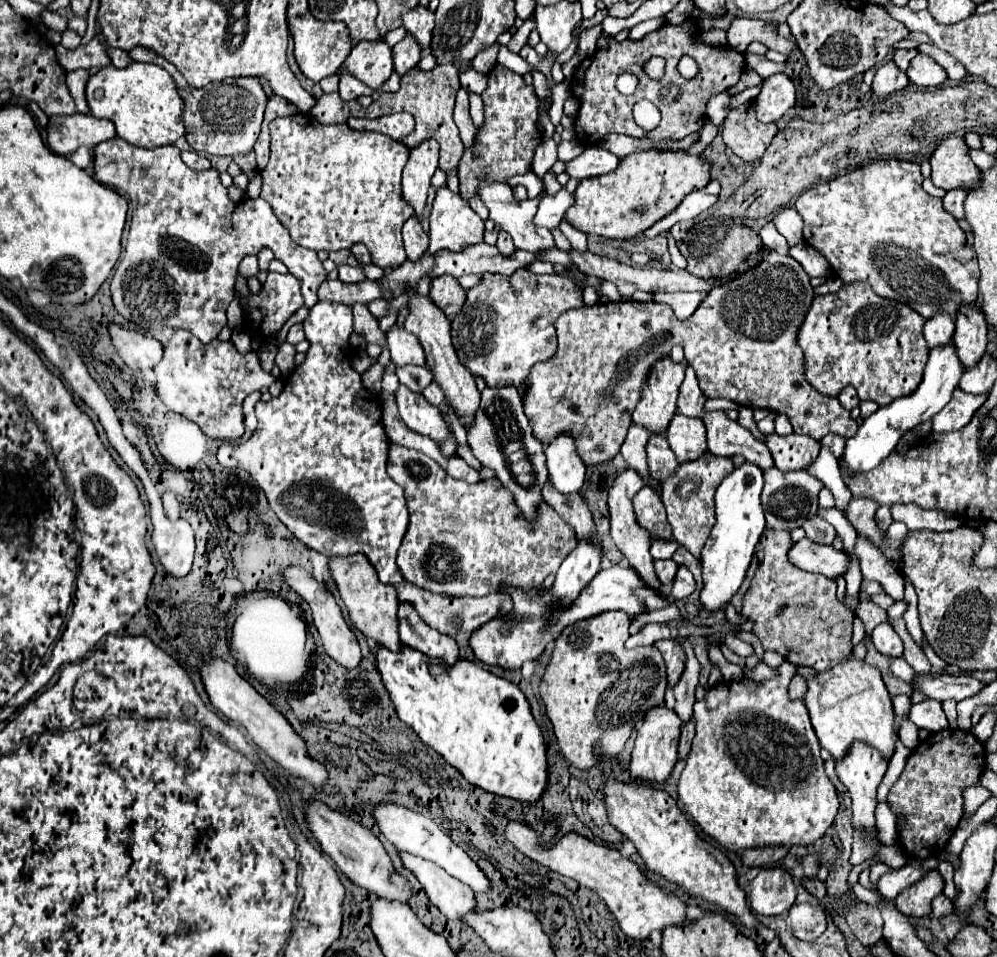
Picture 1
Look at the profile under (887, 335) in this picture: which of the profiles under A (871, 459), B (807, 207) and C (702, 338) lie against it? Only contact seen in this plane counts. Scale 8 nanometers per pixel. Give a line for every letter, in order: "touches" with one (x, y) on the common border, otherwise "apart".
A: touches (916, 387)
B: touches (888, 297)
C: touches (803, 356)

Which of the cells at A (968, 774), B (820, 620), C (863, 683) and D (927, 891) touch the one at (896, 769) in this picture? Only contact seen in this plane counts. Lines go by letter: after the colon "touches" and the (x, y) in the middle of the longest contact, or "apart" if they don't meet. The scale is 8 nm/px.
A: touches (898, 775)
B: apart
C: touches (894, 748)
D: apart

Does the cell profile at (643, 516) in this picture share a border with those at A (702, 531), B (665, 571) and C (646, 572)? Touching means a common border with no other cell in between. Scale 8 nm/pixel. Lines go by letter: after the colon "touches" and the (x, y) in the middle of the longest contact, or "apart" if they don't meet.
A: touches (665, 514)
B: apart
C: touches (635, 514)

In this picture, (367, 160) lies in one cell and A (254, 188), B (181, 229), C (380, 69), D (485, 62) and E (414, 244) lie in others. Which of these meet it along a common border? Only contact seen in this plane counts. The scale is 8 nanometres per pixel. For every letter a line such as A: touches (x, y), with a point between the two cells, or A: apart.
A: touches (262, 182)
B: touches (285, 226)
C: apart
D: apart
E: touches (402, 237)

